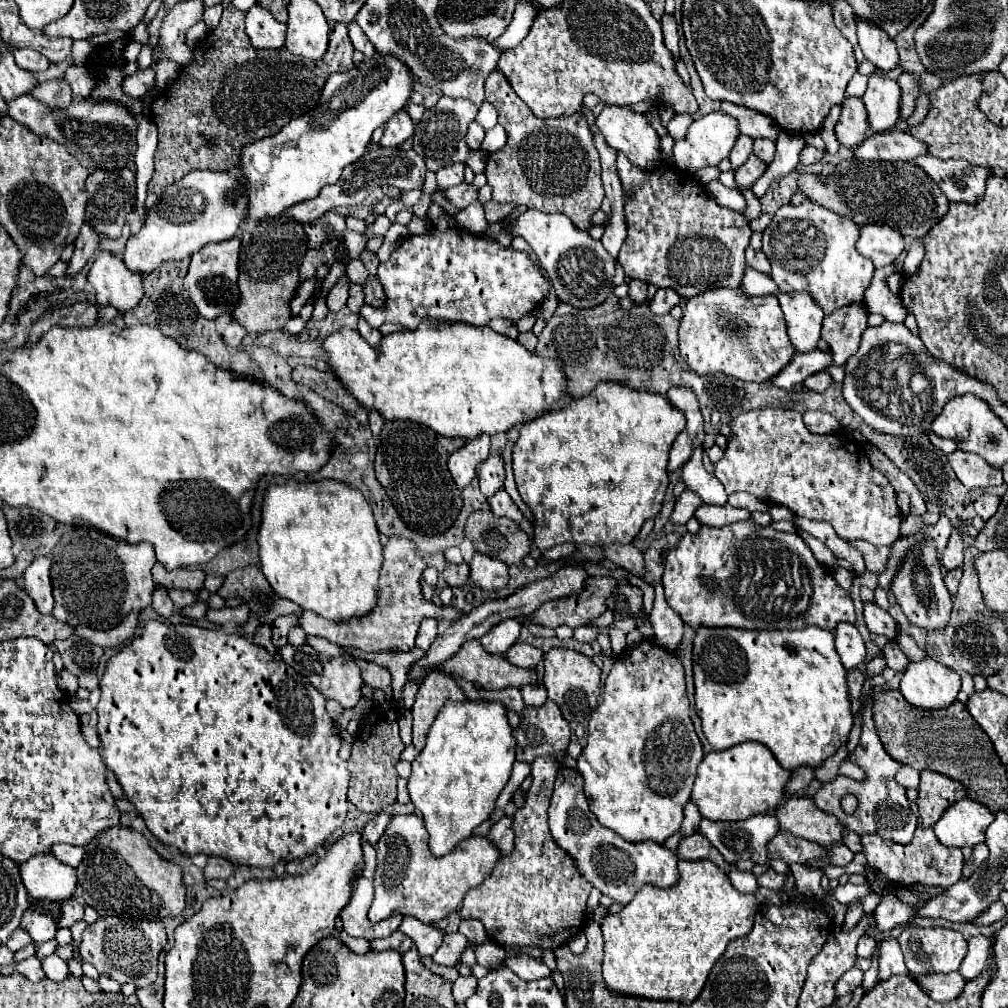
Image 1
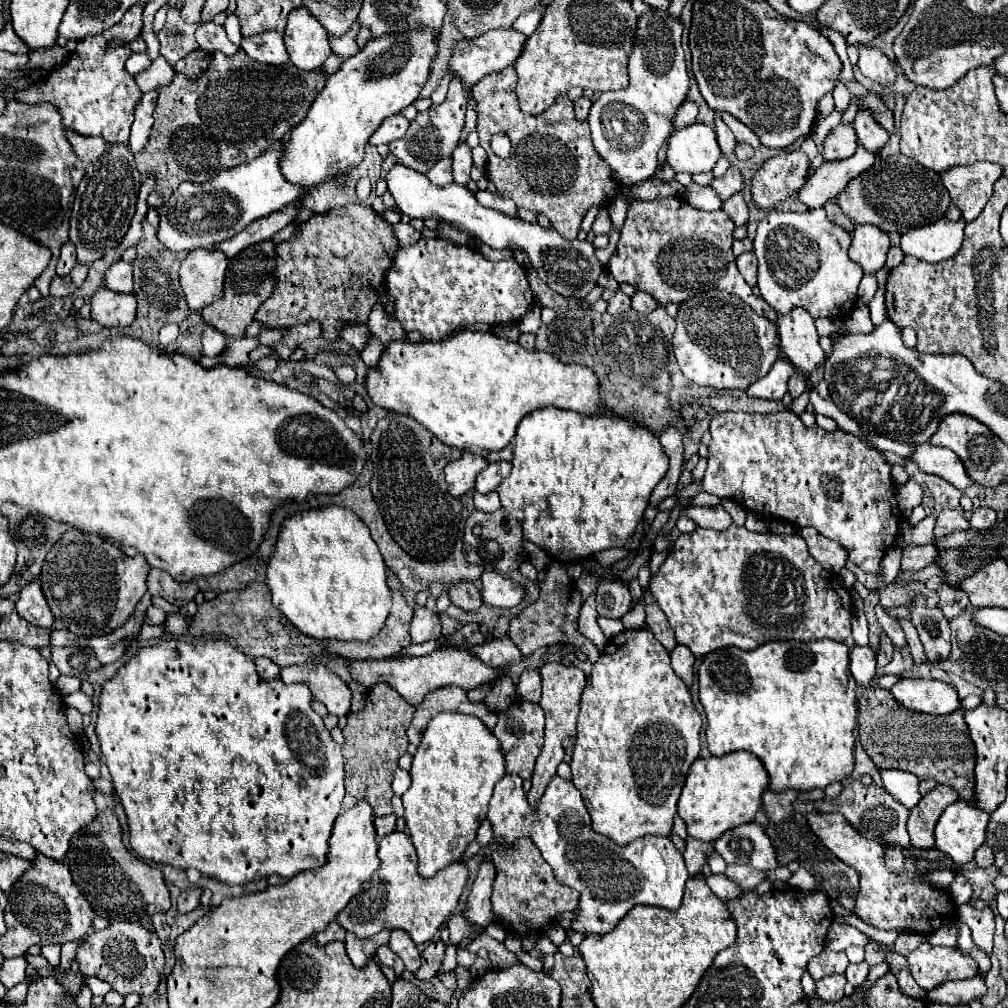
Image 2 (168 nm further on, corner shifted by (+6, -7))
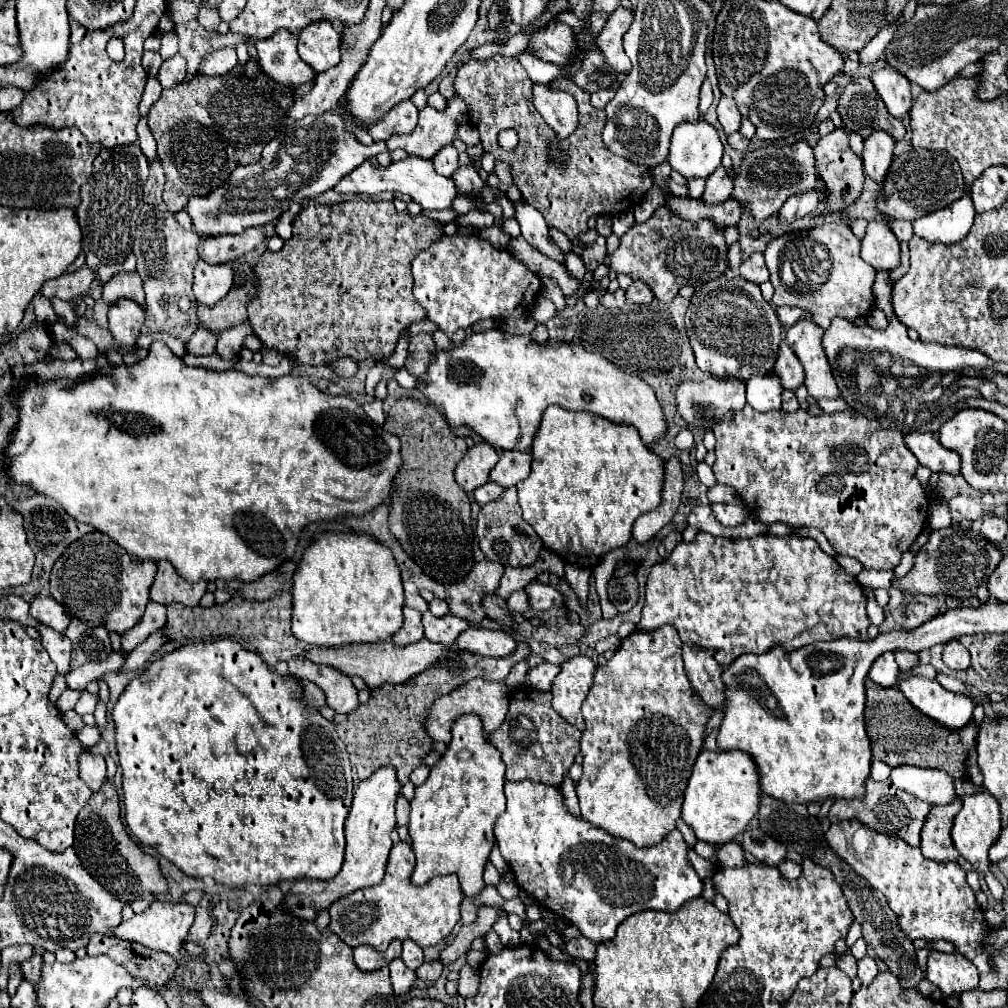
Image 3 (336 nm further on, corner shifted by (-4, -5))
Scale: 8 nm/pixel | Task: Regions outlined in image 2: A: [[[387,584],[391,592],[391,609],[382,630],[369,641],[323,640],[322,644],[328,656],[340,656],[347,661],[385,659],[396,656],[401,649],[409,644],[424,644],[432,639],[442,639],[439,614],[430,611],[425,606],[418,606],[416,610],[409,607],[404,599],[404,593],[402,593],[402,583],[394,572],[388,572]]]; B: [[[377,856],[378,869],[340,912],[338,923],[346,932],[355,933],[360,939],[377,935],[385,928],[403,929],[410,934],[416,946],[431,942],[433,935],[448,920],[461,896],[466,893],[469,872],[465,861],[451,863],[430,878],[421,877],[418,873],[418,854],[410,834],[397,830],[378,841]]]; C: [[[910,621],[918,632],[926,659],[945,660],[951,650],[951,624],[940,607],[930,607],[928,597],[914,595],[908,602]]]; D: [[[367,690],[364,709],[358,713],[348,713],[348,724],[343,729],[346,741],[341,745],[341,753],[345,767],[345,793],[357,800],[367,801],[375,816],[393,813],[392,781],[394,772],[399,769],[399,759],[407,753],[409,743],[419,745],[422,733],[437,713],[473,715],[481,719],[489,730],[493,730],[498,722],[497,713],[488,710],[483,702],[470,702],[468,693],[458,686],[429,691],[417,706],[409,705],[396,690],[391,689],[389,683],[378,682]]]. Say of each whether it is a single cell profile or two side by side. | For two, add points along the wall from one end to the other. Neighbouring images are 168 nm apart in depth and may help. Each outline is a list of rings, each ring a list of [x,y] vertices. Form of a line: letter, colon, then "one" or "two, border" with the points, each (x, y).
A: two, border (414, 610), (408, 630), (411, 643)
B: one
C: one
D: two, border (415, 706), (406, 729), (406, 736), (409, 742)

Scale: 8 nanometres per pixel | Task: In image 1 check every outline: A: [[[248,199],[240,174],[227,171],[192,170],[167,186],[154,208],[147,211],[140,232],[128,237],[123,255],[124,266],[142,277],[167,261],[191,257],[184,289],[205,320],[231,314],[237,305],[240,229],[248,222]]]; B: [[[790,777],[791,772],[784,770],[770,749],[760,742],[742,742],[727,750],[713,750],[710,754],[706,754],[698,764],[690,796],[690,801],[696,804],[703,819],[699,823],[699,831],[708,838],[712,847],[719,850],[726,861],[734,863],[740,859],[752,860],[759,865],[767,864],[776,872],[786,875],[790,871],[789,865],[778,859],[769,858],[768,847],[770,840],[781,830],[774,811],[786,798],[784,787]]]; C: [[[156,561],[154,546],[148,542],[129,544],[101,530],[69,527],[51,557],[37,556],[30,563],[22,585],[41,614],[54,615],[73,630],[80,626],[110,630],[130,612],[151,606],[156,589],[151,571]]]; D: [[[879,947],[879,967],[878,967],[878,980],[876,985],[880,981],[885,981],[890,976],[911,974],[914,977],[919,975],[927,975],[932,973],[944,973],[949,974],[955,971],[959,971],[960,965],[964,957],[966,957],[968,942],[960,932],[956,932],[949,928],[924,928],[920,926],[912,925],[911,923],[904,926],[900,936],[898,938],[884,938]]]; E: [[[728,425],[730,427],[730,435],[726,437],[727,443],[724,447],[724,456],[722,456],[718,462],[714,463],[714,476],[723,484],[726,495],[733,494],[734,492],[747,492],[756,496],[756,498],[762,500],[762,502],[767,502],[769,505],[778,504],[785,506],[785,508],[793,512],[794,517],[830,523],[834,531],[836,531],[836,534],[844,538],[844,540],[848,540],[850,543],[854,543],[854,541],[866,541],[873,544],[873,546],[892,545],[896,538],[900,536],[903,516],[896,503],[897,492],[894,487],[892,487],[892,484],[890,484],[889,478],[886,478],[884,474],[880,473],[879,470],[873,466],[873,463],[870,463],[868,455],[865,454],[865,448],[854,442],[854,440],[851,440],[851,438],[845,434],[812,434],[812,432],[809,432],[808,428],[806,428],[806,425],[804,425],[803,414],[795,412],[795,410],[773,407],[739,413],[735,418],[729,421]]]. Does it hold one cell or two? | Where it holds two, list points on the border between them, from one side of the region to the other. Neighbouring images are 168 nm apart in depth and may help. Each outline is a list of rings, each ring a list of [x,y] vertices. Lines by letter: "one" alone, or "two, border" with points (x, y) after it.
A: two, border (239, 236), (229, 237), (221, 241), (209, 241), (190, 256)
B: two, border (773, 812), (753, 814), (746, 819), (738, 821), (703, 819)
C: two, border (51, 557), (49, 575), (54, 601), (52, 614)
D: two, border (897, 939), (897, 944), (903, 955), (903, 962), (910, 973)
E: one

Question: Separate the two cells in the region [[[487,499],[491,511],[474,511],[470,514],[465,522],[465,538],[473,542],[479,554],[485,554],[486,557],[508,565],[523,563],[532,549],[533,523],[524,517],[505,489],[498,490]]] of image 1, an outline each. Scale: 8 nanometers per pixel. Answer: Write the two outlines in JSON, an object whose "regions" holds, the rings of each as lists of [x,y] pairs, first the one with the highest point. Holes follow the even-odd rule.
{"regions":[[[[505,489],[498,490],[496,494],[487,499],[490,510],[495,516],[510,518],[510,520],[516,522],[524,532],[528,533],[528,537],[533,539],[533,523],[530,523],[524,517],[524,514],[520,512],[518,506],[514,504],[512,498],[510,498]]],[[[474,511],[465,522],[465,538],[473,542],[477,553],[504,564],[523,563],[529,556],[533,539],[508,517]]]]}

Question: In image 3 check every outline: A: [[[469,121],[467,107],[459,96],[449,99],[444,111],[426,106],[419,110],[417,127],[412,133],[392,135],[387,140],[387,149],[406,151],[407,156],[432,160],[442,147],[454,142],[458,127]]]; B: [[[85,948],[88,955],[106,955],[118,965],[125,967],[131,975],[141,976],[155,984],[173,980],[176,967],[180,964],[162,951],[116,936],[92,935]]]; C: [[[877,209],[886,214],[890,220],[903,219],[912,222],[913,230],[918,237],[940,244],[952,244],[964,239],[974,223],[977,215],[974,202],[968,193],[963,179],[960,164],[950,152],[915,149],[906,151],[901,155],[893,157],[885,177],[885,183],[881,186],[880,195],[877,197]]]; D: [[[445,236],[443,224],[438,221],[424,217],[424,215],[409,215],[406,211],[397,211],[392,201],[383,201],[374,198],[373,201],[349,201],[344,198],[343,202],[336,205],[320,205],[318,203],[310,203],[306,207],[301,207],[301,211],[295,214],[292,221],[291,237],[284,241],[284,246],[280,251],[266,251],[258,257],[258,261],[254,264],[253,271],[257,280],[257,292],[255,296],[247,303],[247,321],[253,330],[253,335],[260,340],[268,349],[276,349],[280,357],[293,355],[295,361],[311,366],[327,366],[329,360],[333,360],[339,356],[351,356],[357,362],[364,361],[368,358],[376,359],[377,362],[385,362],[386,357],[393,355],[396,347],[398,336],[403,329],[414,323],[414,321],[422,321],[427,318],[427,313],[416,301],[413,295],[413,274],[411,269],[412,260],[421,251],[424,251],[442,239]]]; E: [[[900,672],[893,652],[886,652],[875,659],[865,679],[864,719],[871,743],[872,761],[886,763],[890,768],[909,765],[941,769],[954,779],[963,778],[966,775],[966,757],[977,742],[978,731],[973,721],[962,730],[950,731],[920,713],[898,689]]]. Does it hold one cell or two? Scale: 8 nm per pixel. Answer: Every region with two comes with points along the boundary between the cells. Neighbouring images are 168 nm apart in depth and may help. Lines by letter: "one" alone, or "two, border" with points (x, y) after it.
A: one
B: one
C: two, border (967, 193), (964, 193), (947, 206), (919, 215), (912, 222)
D: one
E: two, border (867, 678), (881, 686), (897, 686)

